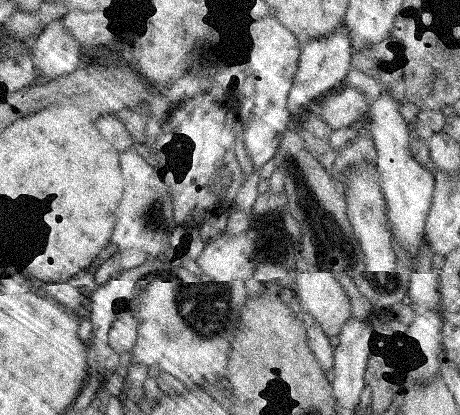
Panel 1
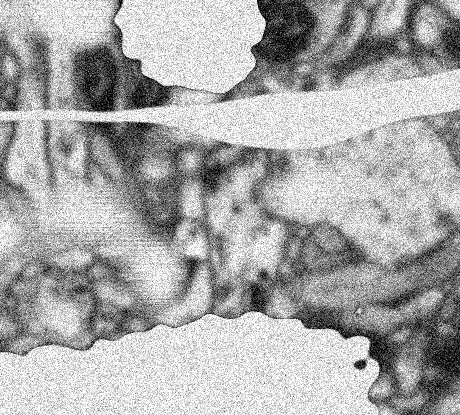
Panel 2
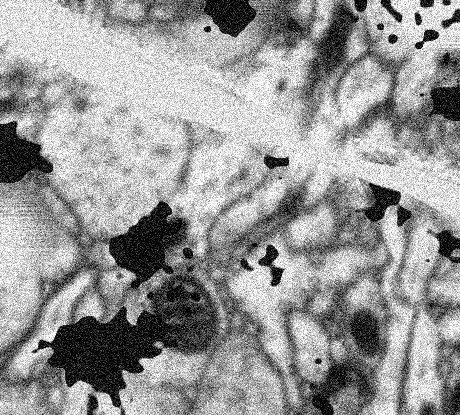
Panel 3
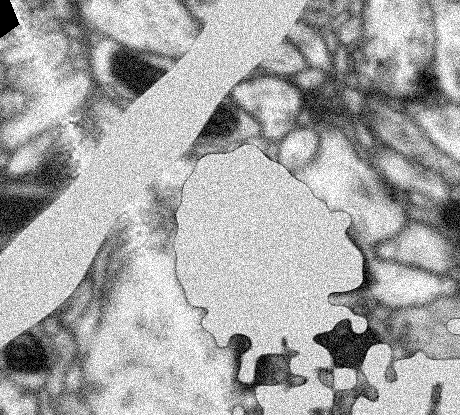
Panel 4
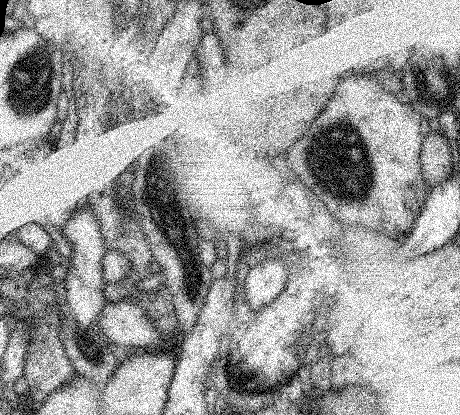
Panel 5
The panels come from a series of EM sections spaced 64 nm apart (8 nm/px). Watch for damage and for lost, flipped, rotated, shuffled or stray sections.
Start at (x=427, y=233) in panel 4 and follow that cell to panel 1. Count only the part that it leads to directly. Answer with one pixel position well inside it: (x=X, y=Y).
(x=319, y=292)

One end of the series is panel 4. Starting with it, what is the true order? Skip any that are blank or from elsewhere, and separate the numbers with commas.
4, 3, 2, 1, 5

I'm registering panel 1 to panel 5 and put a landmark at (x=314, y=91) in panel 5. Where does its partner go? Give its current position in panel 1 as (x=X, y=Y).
(x=243, y=359)

